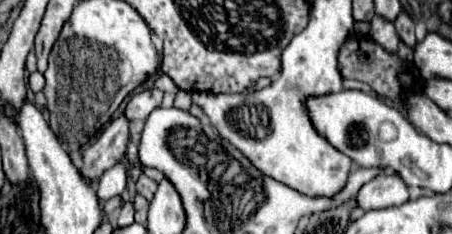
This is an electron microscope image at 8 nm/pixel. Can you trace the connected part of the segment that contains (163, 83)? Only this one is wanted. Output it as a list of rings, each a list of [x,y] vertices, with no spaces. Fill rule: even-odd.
[[[159,75],[159,79],[153,83],[153,87],[161,89],[165,93],[165,99],[163,99],[163,107],[173,107],[173,99],[179,91],[179,87],[173,83],[173,79],[169,79],[169,75]]]

